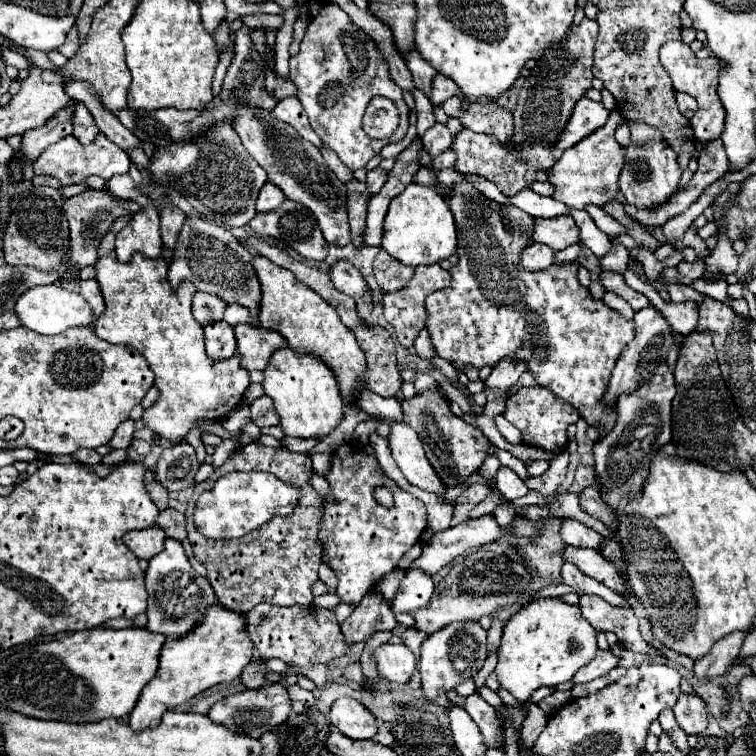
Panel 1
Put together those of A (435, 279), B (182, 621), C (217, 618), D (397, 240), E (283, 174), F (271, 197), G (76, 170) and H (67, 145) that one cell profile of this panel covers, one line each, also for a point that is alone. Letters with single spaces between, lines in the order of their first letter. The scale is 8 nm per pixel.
A
B
C
D
E
F
G H

